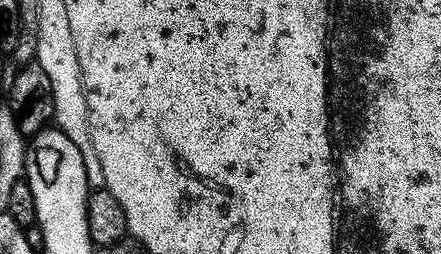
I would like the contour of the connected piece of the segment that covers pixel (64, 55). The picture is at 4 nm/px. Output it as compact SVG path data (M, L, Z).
M63 24L51 27L48 25L45 30L45 48L39 50L37 58L41 64L41 68L45 68L45 72L49 75L49 84L53 84L53 112L55 113L53 122L58 129L65 132L65 136L69 136L69 140L73 140L73 144L77 144L77 152L81 152L81 160L85 164L85 176L87 177L88 187L99 188L103 186L101 160L97 160L97 152L93 152L93 140L89 136L89 128L87 127L89 108L87 107L85 92L83 91L81 64L77 64L74 56L73 40L71 39L71 33L67 25Z

